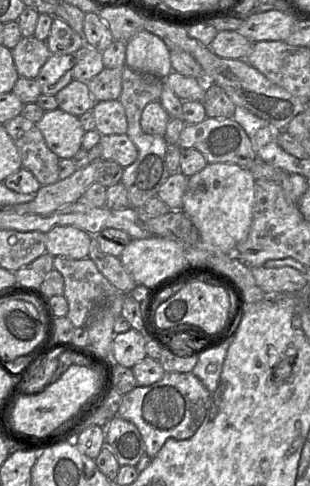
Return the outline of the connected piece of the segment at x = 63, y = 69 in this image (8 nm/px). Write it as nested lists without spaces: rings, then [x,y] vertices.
[[[51,54],[36,80],[43,94],[56,95],[73,80],[74,54]]]

